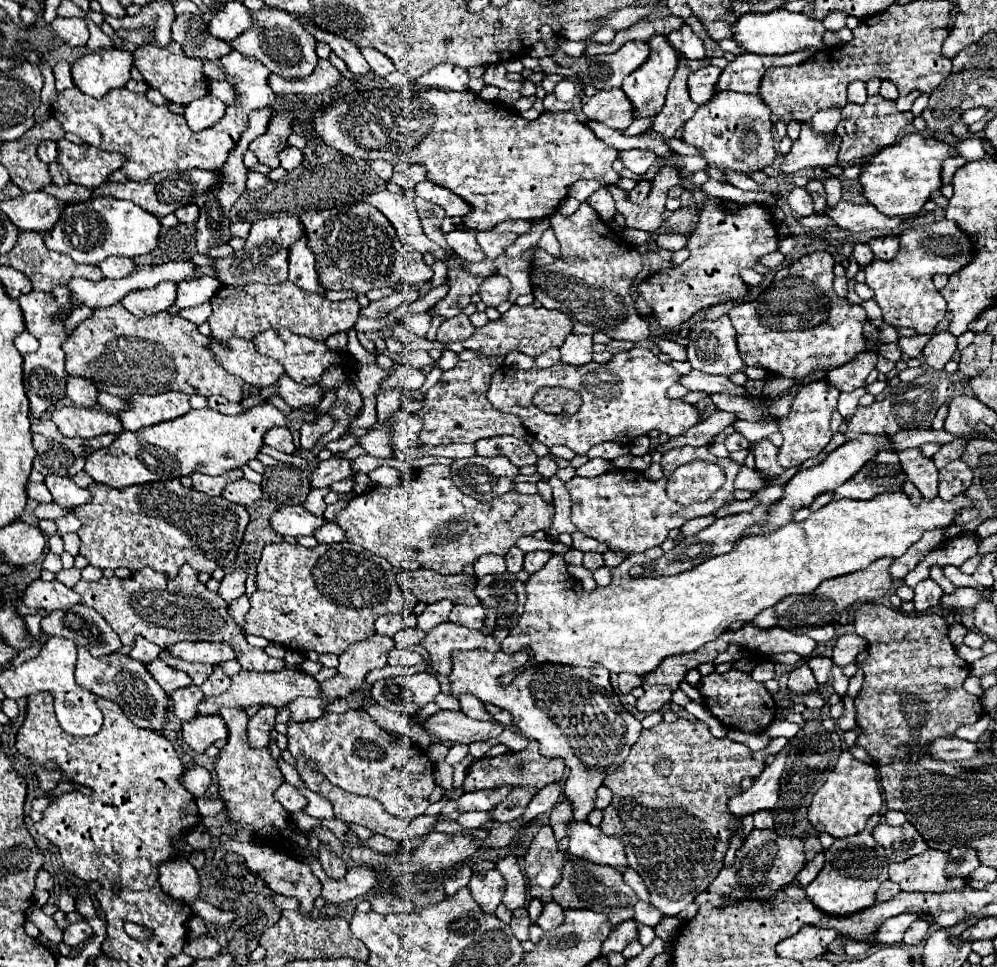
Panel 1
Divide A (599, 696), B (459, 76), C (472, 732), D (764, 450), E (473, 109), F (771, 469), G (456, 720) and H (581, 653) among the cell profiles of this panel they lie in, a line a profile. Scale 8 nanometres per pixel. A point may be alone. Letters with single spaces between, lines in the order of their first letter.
A
B
C G
D F
E
H

